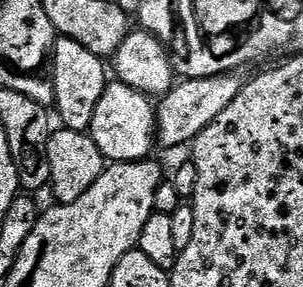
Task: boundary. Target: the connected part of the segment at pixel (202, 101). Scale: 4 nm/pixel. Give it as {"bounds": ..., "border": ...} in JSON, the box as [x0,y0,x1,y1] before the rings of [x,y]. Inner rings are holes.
{"bounds":[156,71,244,148],"border":[[[237,71],[225,72],[212,78],[183,79],[161,97],[156,104],[156,136],[166,148],[178,148],[181,144],[189,145],[204,129],[212,126],[228,106],[232,98],[240,94],[244,83]]]}

